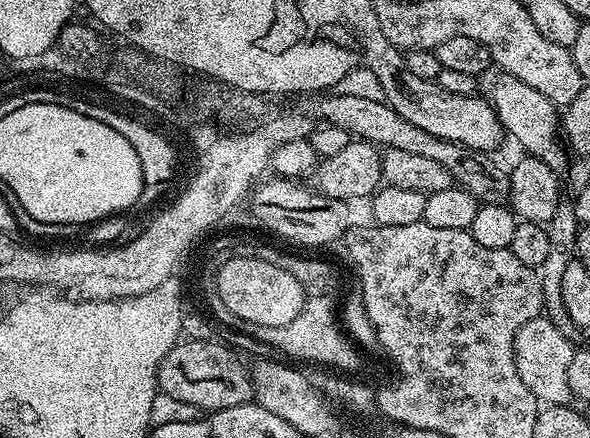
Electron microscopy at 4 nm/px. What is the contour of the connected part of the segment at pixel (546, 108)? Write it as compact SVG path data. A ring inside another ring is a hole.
M498 72L496 74L497 82L493 85L493 97L491 104L497 118L501 124L502 130L509 133L525 148L524 152L530 157L538 157L547 167L561 171L566 168L567 154L566 146L559 136L559 109L558 106L547 99L547 95L539 95L533 92L523 79L515 79L515 75L510 73Z

